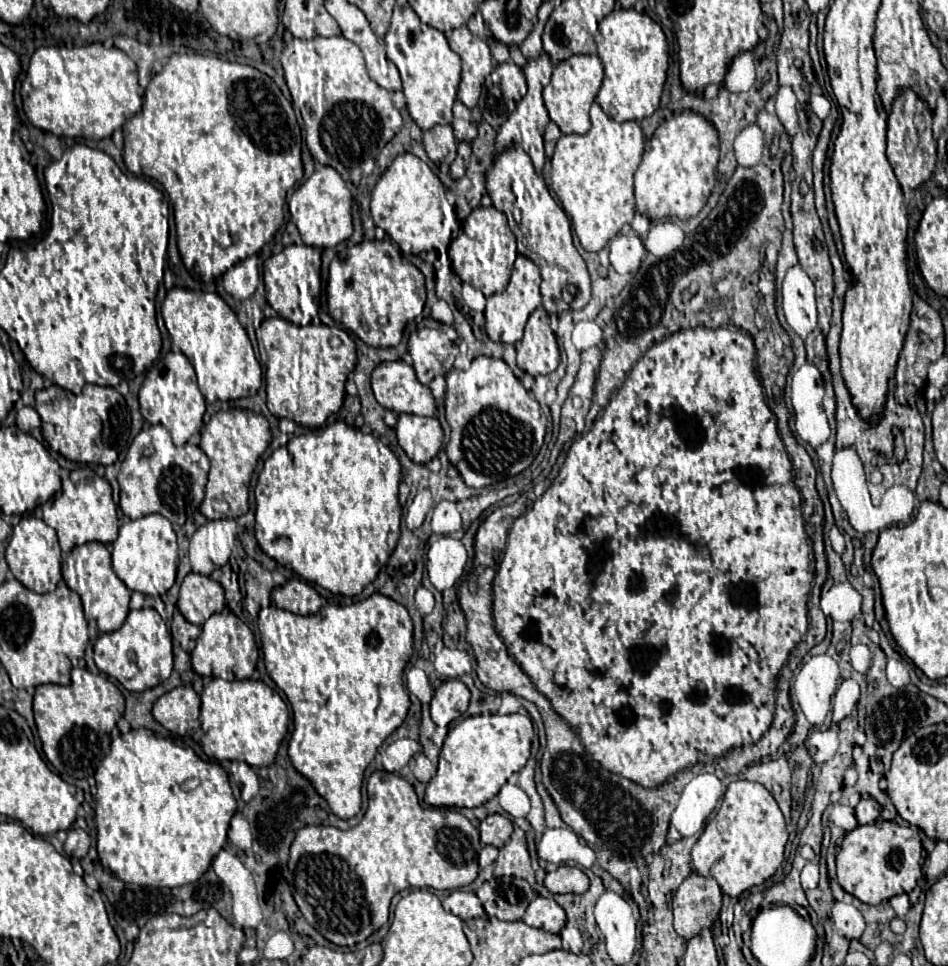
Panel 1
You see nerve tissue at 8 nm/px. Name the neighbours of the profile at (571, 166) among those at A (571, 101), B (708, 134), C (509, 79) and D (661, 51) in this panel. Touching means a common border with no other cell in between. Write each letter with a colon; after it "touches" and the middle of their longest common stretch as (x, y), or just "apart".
A: touches (590, 124)
B: touches (634, 175)
C: apart
D: touches (611, 117)

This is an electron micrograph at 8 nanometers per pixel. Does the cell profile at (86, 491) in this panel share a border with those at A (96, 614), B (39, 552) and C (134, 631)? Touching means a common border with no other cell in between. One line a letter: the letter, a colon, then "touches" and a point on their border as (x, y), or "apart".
A: touches (86, 543)
B: touches (55, 533)
C: apart

